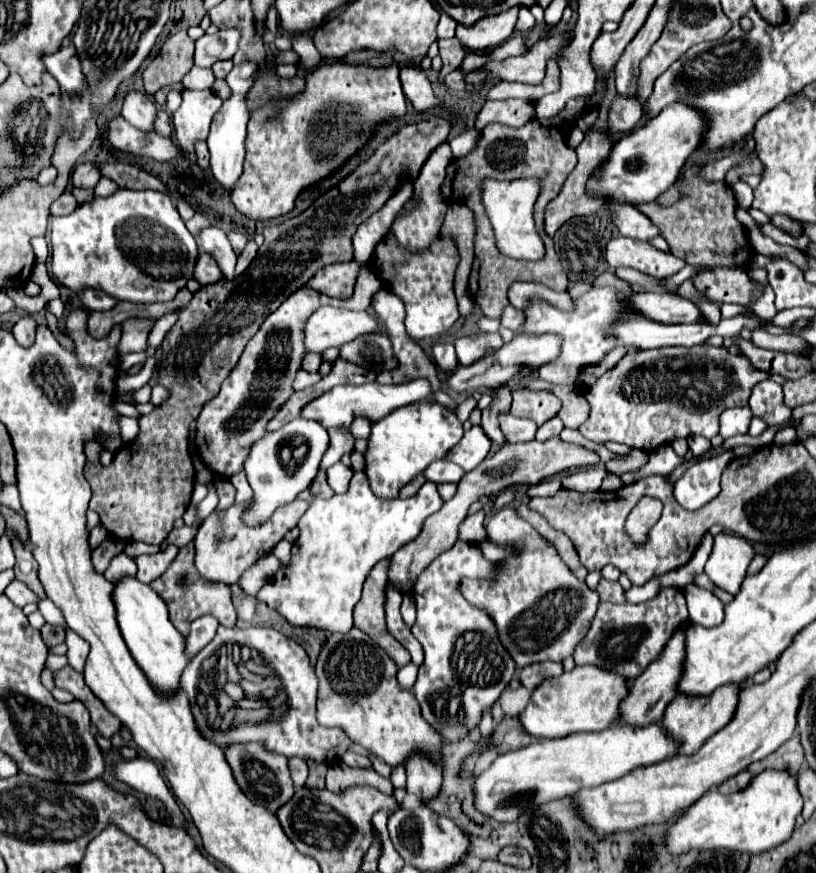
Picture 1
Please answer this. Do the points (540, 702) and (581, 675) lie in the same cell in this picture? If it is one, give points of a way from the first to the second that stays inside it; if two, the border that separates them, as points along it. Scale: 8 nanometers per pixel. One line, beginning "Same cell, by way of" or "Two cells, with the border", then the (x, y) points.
Same cell, by way of (565, 698)

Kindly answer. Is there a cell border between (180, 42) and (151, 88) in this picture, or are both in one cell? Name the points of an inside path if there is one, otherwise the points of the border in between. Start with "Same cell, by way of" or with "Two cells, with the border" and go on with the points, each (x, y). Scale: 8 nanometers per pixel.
Same cell, by way of (162, 65)

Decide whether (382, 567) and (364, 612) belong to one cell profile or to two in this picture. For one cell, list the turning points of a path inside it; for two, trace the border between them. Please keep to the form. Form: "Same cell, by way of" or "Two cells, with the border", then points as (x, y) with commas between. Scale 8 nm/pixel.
Same cell, by way of (375, 590)

